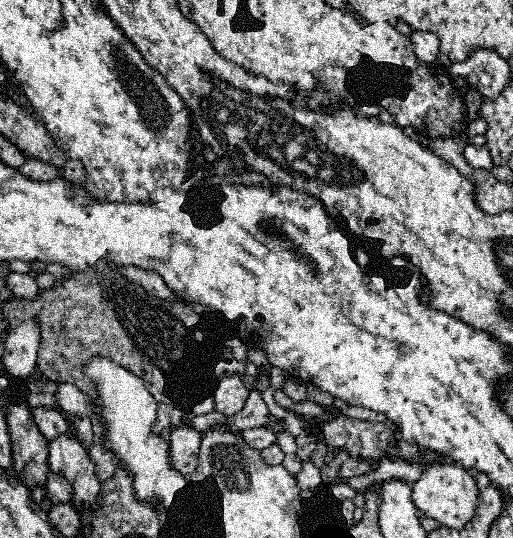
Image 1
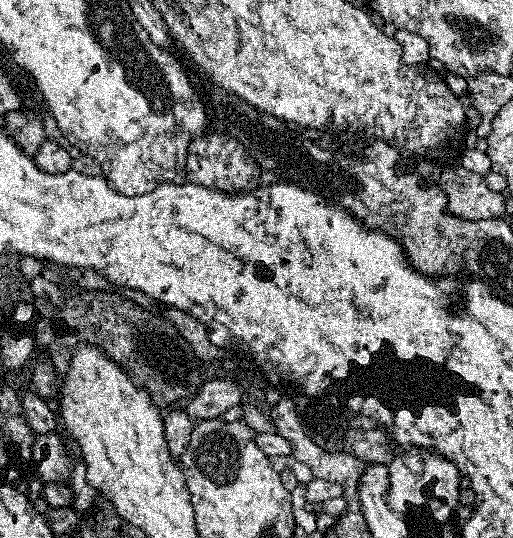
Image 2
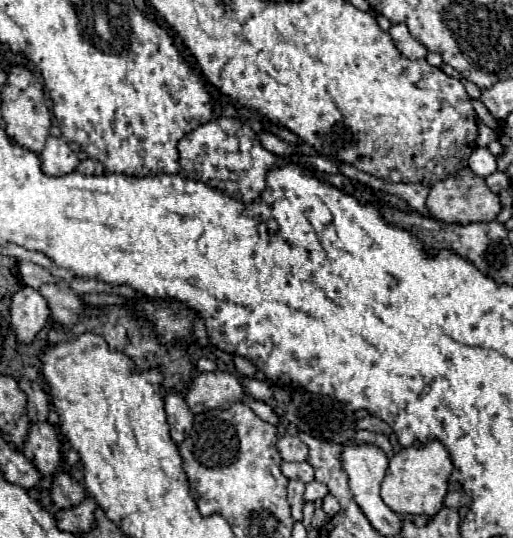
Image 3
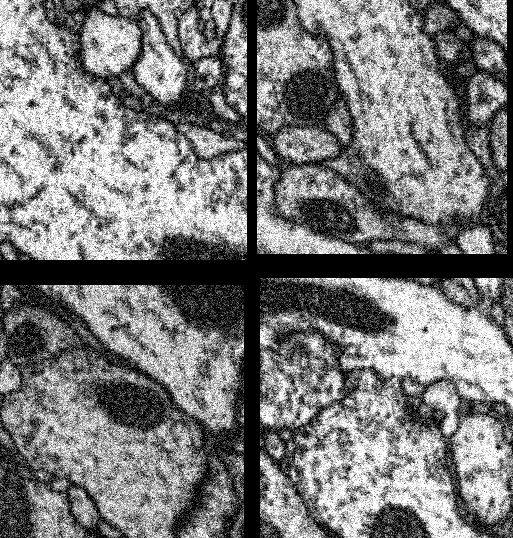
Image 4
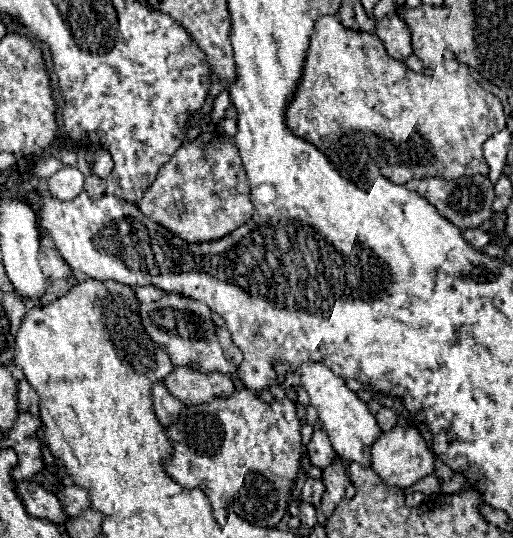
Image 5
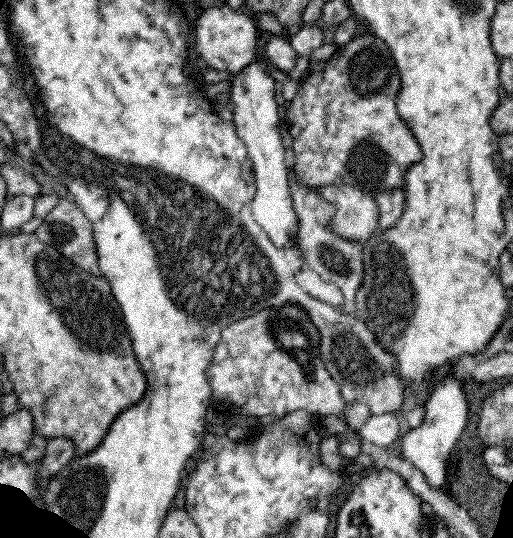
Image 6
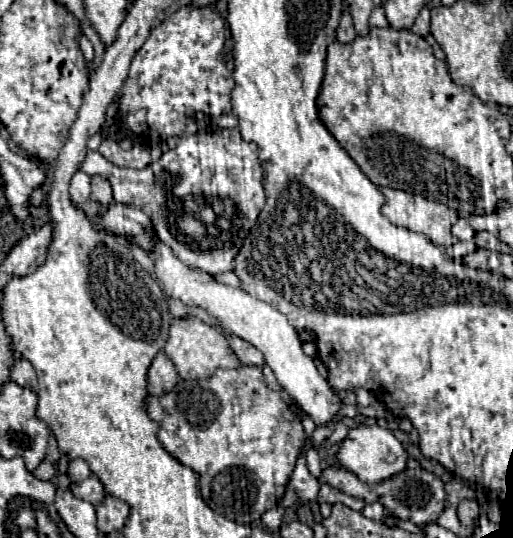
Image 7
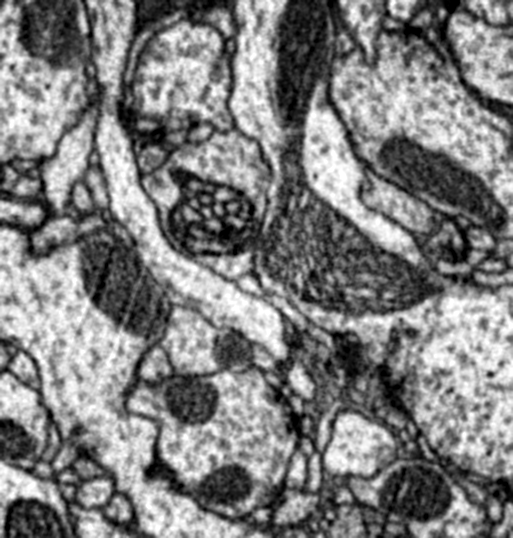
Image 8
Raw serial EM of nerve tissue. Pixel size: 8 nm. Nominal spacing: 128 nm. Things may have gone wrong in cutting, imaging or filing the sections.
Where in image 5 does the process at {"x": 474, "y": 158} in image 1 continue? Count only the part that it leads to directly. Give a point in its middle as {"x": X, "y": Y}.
{"x": 495, "y": 151}

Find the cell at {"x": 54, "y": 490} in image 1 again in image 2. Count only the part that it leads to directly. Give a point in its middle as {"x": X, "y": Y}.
{"x": 58, "y": 495}

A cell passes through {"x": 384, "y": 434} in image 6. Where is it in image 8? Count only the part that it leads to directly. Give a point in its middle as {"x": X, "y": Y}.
{"x": 81, "y": 200}

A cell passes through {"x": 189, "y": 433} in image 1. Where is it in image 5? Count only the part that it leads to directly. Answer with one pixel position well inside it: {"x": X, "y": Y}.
{"x": 168, "y": 407}

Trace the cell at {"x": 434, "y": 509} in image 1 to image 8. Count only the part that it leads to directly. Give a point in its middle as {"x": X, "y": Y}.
{"x": 357, "y": 443}

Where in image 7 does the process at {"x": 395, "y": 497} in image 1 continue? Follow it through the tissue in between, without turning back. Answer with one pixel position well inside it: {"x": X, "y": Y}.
{"x": 253, "y": 320}

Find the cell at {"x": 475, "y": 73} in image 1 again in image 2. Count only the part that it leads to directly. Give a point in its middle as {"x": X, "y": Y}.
{"x": 487, "y": 92}

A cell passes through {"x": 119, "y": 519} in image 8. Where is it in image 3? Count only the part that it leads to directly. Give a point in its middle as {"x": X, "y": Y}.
{"x": 76, "y": 520}

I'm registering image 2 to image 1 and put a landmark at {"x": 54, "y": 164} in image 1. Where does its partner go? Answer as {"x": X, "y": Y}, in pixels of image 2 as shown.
{"x": 64, "y": 157}

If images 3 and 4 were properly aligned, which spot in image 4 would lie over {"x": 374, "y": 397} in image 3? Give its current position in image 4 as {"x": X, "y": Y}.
{"x": 138, "y": 123}

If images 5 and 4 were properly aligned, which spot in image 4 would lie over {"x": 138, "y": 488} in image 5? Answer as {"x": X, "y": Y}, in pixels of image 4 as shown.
{"x": 377, "y": 53}

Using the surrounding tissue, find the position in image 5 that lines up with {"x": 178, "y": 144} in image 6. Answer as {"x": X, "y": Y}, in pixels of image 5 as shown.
{"x": 387, "y": 336}

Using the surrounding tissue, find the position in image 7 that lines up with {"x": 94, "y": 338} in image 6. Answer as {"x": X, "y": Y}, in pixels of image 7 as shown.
{"x": 372, "y": 135}

